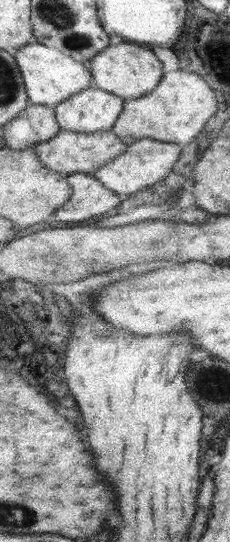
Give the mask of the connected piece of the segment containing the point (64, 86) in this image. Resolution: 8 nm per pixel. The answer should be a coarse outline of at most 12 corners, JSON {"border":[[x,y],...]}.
{"border":[[38,42],[16,57],[32,104],[57,107],[95,86],[93,70]]}

